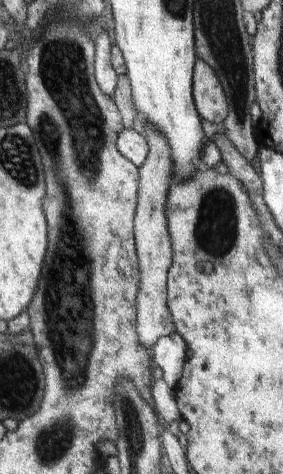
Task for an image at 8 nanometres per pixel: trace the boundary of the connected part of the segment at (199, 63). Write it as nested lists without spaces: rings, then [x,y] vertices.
[[[201,58],[195,60],[193,76],[191,76],[191,94],[193,104],[201,120],[207,120],[211,124],[219,124],[227,118],[229,106],[227,98],[223,94],[223,88],[211,70],[209,64],[205,64]]]

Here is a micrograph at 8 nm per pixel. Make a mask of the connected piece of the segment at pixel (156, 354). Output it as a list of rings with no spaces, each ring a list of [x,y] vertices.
[[[177,332],[171,336],[163,336],[153,344],[149,354],[151,354],[151,364],[161,368],[165,384],[175,390],[175,384],[179,382],[183,372],[183,364],[187,362],[185,340]]]

